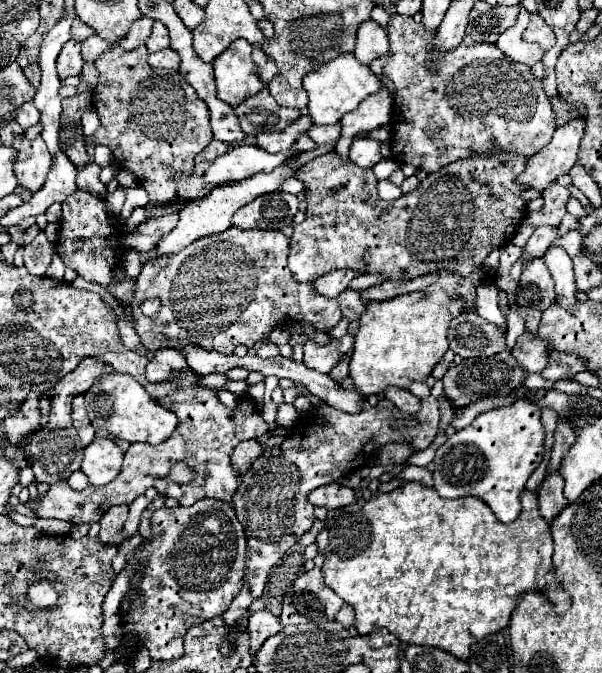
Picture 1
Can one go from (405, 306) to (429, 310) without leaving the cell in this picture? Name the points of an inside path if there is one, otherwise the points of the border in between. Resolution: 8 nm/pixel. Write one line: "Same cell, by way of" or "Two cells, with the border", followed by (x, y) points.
Same cell, by way of (417, 308)

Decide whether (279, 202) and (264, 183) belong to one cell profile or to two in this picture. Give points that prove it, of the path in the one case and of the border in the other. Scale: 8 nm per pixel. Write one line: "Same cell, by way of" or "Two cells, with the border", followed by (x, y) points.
Two cells, with the border (231, 226), (231, 218), (238, 209), (251, 203), (260, 195), (280, 190)

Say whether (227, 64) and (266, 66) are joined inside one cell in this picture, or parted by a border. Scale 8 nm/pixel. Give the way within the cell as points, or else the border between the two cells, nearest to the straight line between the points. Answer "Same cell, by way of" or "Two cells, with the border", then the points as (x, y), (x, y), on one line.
Two cells, with the border (253, 46), (253, 51), (251, 54), (252, 61), (258, 66), (260, 79), (263, 79), (263, 82), (267, 84)

